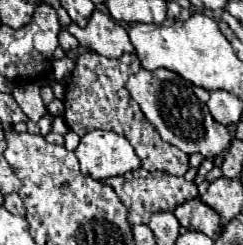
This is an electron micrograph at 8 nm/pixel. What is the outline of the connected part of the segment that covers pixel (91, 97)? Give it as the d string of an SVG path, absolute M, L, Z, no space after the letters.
M93 51L83 53L75 63L75 69L71 73L71 83L67 85L67 95L63 99L63 105L65 105L63 119L67 127L73 129L79 137L93 129L105 129L105 131L115 131L119 135L125 135L129 143L135 147L141 159L141 167L147 171L185 175L185 171L189 169L189 157L159 137L159 133L147 123L139 105L131 99L125 87L129 75L137 73L139 67L141 63L135 53L131 55L127 53L119 59L109 59Z

